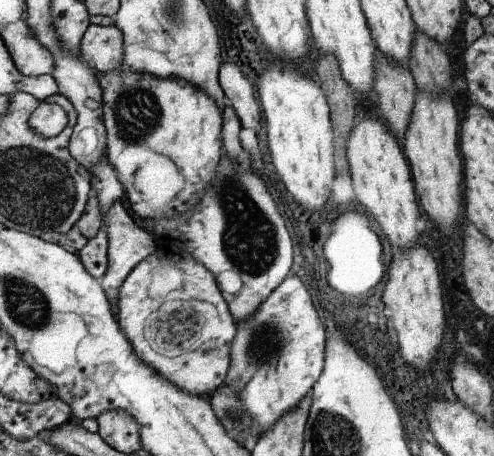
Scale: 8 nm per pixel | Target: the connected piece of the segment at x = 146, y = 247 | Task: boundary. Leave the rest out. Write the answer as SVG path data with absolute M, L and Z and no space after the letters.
M120 201L115 202L107 210L104 222L107 224L106 230L109 237L108 270L105 276L100 279L100 282L106 290L109 301L115 302L116 306L122 283L127 279L132 269L149 254L152 254L158 246L155 243L153 234L147 232L144 228L138 227Z

